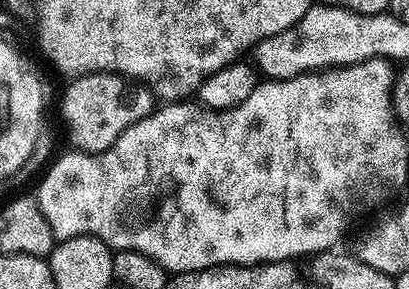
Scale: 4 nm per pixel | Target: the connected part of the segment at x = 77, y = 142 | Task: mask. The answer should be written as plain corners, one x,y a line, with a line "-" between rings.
82,74
74,77
61,98
61,118
69,129
69,142
74,151
102,154
139,120
155,109
155,95
148,86
124,78
121,74

